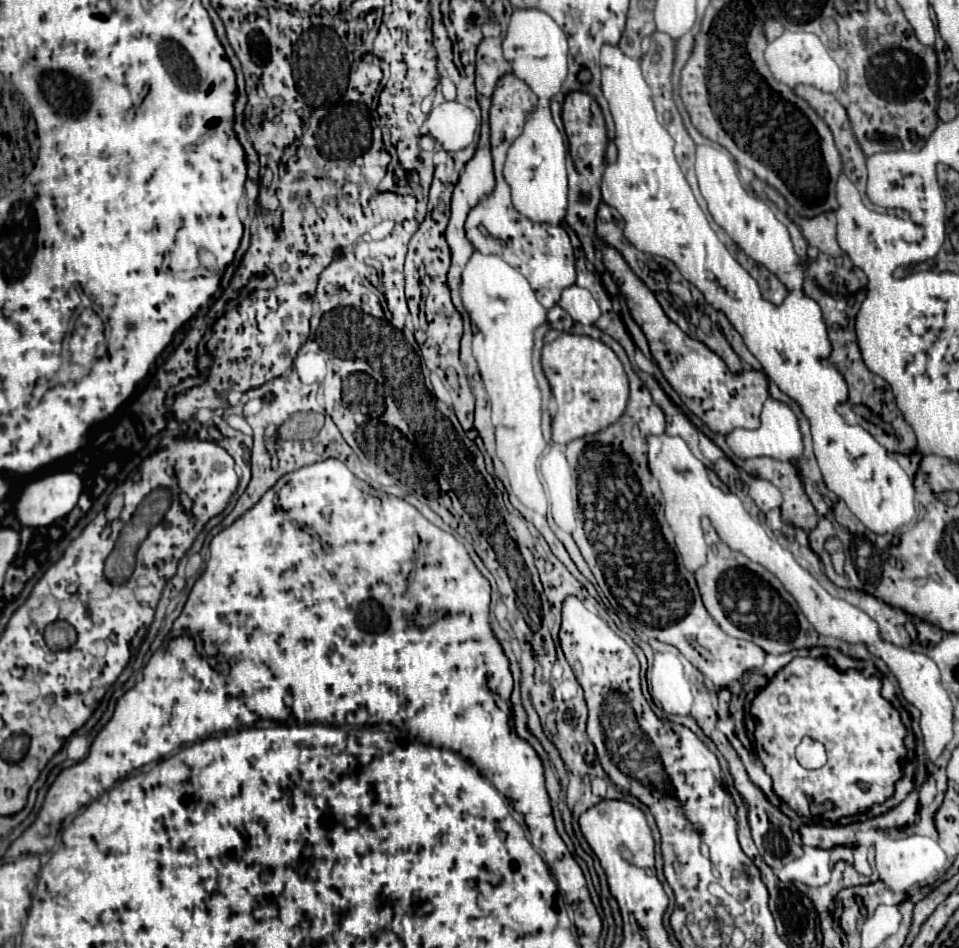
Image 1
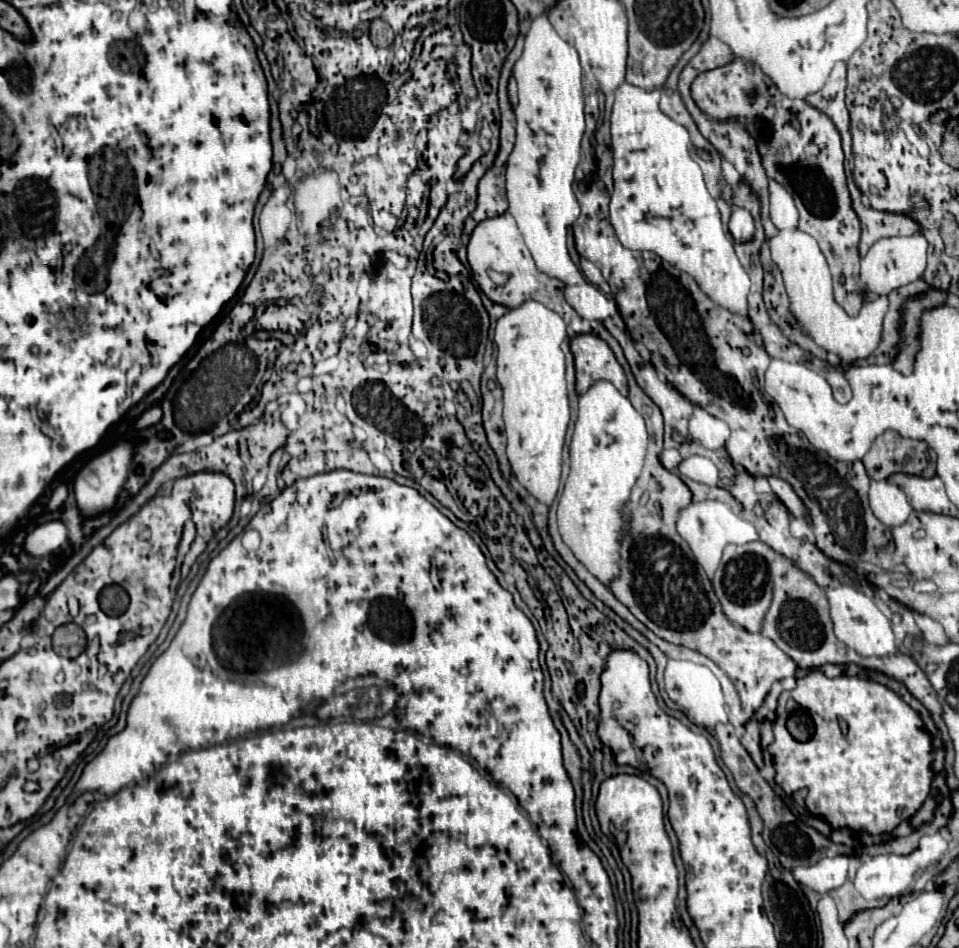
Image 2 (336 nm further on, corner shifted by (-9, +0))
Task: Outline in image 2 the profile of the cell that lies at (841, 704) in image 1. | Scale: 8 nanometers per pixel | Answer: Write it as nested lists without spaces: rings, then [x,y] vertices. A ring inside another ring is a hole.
[[[812,670],[804,678],[798,678],[790,696],[792,698],[780,700],[778,704],[774,742],[768,746],[768,752],[774,762],[776,784],[788,794],[800,814],[816,816],[834,830],[850,828],[854,832],[880,836],[892,832],[902,820],[912,818],[920,810],[930,794],[934,778],[932,738],[924,728],[920,714],[896,692],[864,678],[850,678],[846,674],[826,678],[820,670]]]

